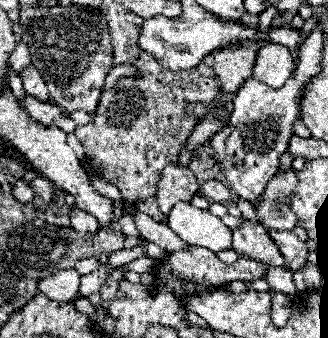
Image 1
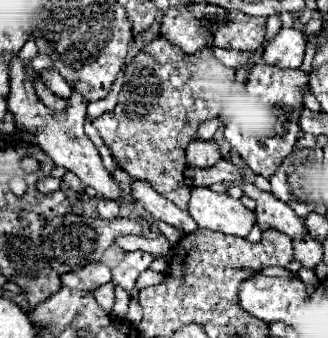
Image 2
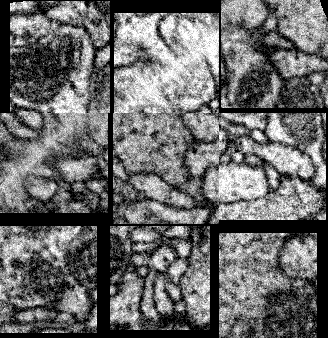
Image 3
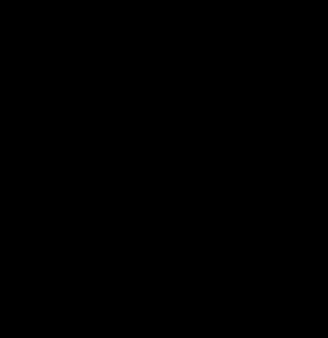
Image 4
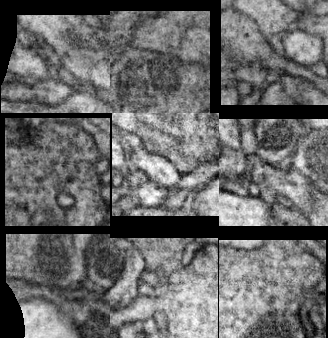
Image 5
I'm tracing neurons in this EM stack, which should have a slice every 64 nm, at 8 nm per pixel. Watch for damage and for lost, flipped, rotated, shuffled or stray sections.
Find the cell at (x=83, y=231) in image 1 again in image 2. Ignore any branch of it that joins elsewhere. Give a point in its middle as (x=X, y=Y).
(x=107, y=211)

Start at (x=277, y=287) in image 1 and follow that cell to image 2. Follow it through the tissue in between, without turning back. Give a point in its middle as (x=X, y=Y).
(x=309, y=254)

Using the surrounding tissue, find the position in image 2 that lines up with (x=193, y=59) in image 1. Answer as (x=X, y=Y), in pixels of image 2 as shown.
(x=207, y=46)

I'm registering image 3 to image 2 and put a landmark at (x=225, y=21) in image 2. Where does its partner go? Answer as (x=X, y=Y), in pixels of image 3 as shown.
(x=172, y=27)

